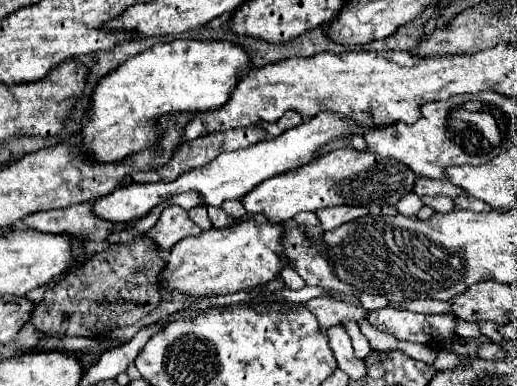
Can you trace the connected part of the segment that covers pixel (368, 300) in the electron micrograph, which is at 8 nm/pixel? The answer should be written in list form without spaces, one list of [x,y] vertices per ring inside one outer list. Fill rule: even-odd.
[[[362,292],[358,296],[361,306],[368,311],[385,307],[385,297]]]

